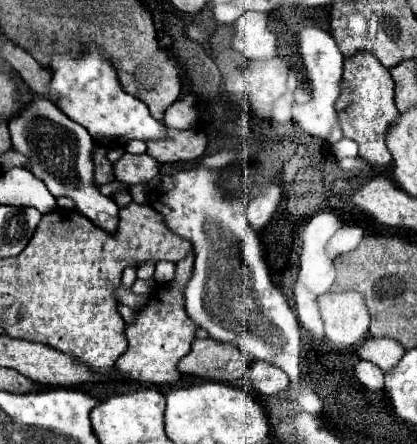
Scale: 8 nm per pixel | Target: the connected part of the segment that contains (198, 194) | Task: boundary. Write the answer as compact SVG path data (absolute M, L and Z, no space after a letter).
M200 166L200 168L192 168L192 170L184 170L184 172L174 174L174 176L172 176L174 186L172 186L168 192L154 190L154 192L150 194L150 204L152 204L152 208L154 208L158 214L162 214L164 224L166 224L174 234L178 234L180 238L190 240L192 246L194 246L194 274L192 274L190 282L188 282L186 288L184 288L184 308L186 308L186 314L190 316L190 320L192 320L196 326L204 328L210 338L214 338L214 340L218 340L218 342L224 342L224 344L234 344L234 346L240 348L244 354L248 354L252 360L264 360L264 362L270 362L270 364L274 364L274 366L282 368L282 370L290 376L290 382L294 384L294 382L300 380L300 324L298 324L298 318L296 318L296 314L290 310L290 306L288 306L284 294L282 294L282 292L272 284L272 280L270 280L268 266L266 266L266 262L264 262L264 250L262 250L260 238L258 238L258 234L254 232L254 228L250 226L250 220L248 220L248 216L246 216L246 204L248 204L248 200L242 198L242 196L230 196L230 194L218 184L218 178L220 178L220 170L218 170L218 168L204 168L204 166Z

